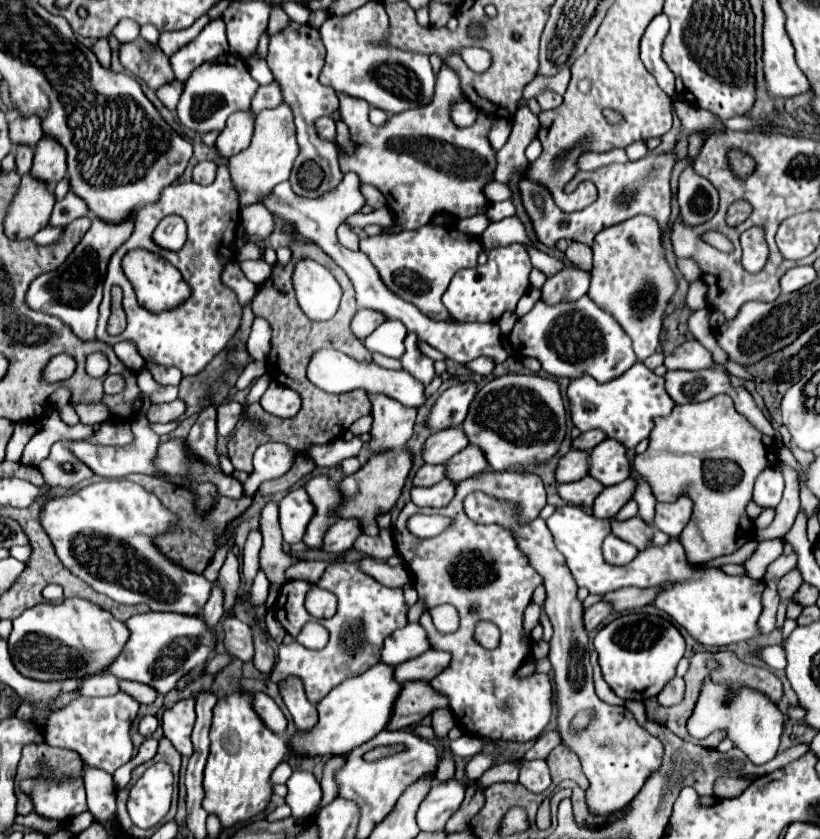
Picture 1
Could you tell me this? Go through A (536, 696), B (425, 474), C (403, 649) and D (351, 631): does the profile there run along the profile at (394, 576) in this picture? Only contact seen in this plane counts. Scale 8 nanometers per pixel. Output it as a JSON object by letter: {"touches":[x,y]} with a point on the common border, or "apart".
{"A":{"touches":[408,570]},"B":"apart","C":"apart","D":{"touches":[375,578]}}

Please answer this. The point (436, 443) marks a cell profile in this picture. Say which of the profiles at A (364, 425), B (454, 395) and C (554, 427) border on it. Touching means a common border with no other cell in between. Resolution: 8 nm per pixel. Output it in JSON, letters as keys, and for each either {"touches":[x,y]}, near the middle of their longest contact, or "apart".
{"A":"apart","B":{"touches":[447,428]},"C":{"touches":[465,435]}}

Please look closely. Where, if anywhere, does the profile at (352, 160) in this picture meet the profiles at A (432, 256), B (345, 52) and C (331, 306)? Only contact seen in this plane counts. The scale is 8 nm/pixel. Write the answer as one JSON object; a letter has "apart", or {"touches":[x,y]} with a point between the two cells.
{"A":{"touches":[417,228]},"B":{"touches":[419,106]},"C":"apart"}

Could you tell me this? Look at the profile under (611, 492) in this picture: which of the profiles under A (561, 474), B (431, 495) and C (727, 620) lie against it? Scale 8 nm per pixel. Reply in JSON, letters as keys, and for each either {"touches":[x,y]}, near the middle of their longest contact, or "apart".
{"A":"apart","B":"apart","C":{"touches":[599,517]}}

